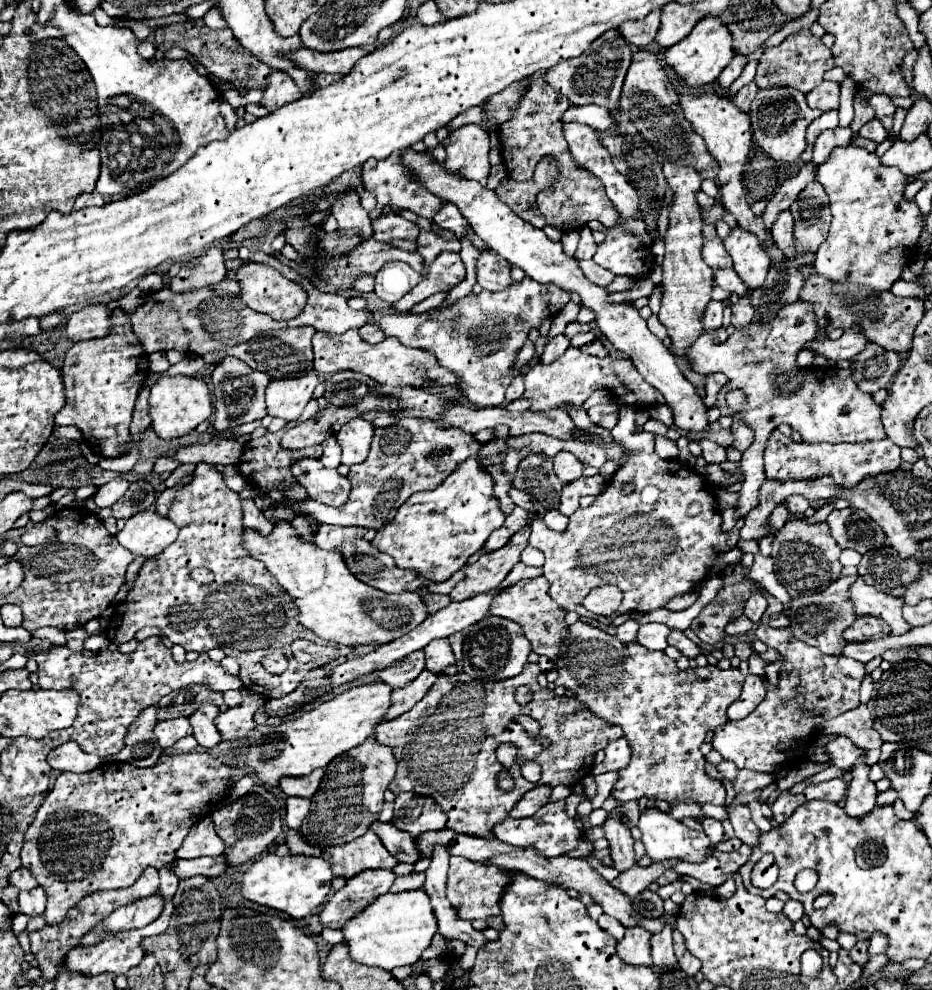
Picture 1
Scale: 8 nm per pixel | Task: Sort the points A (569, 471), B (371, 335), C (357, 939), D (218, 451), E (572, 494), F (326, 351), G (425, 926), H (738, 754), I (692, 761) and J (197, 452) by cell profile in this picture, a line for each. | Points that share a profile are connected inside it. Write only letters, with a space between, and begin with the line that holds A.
A
B
C G
D J
E
F
H
I

